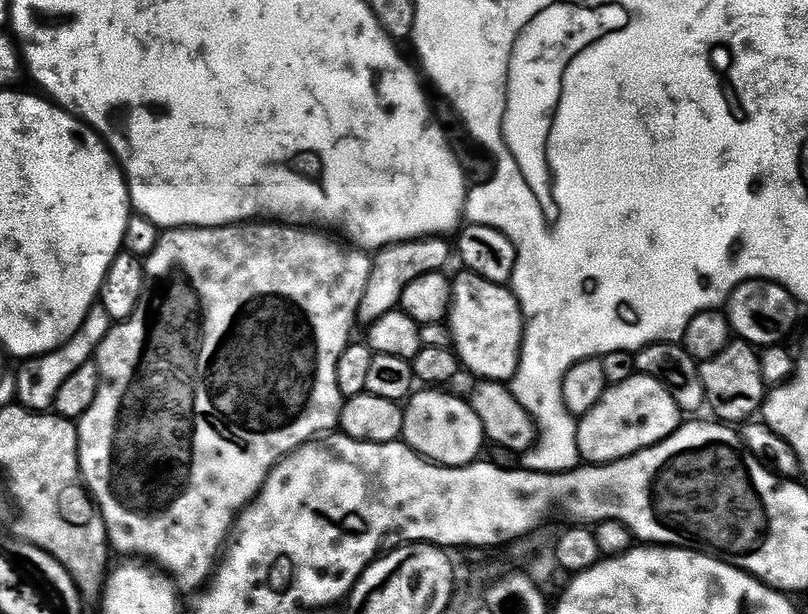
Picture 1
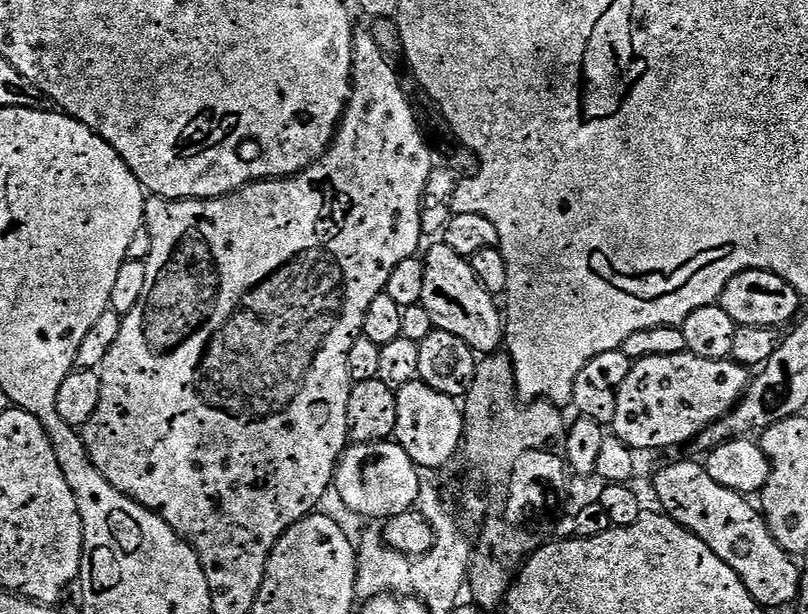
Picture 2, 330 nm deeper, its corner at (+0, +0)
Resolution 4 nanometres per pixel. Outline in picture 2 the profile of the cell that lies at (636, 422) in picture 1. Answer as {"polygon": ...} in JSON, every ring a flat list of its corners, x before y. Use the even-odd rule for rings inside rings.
{"polygon":[[693,352,655,356,635,361,626,374,626,382,618,390,618,406,614,410,610,428,618,439,629,449,636,448,672,448,675,444,695,441,701,432,711,424,724,419,725,415,736,407,745,388,750,383,749,369,742,364,733,364,731,359,707,360,698,358]]}

